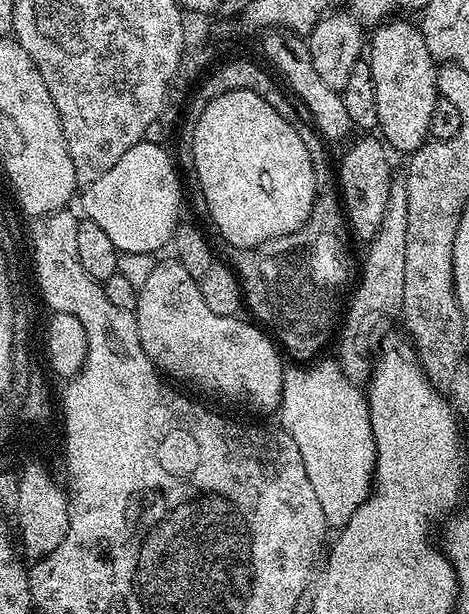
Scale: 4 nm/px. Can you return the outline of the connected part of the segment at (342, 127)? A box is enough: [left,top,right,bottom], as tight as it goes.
[263,29,354,141]

